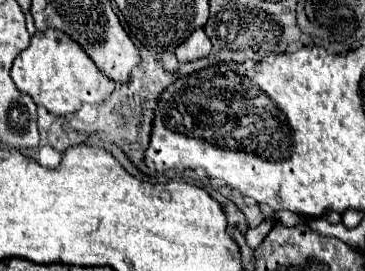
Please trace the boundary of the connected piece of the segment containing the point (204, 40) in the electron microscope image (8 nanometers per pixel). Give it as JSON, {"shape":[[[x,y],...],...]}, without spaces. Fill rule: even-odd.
{"shape":[[[195,29],[195,33],[191,33],[191,37],[187,37],[187,41],[183,41],[183,45],[175,49],[175,55],[179,63],[185,63],[207,57],[209,51],[211,51],[211,39],[203,29]]]}

